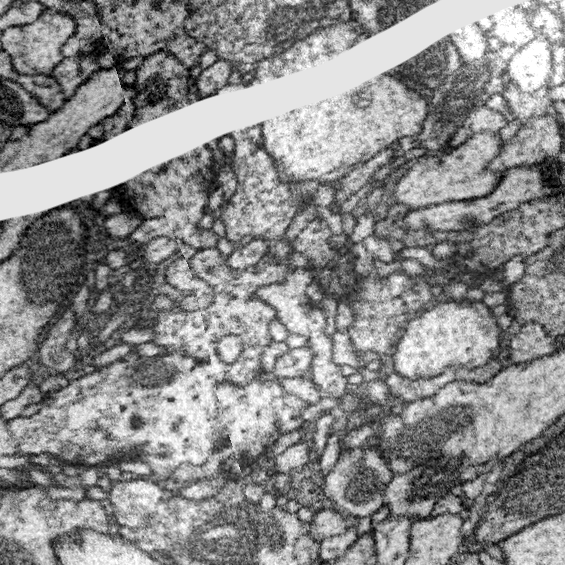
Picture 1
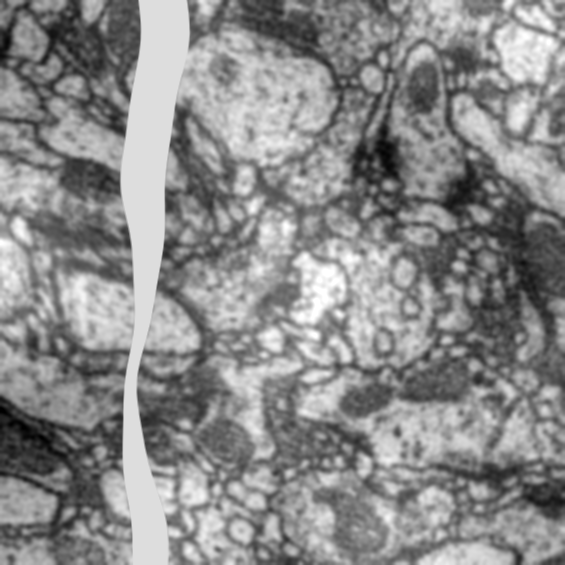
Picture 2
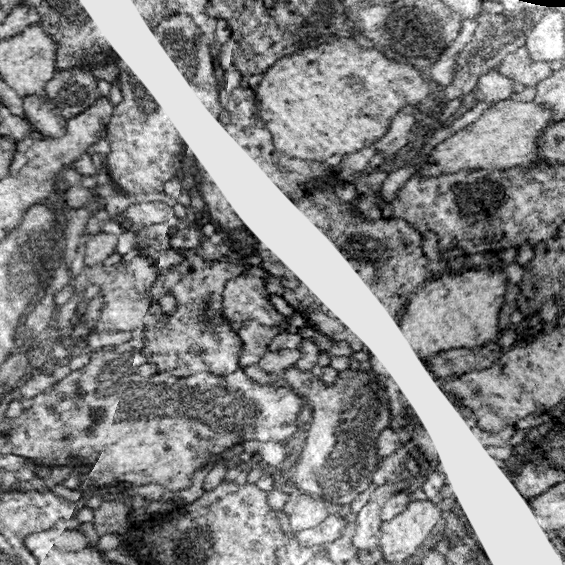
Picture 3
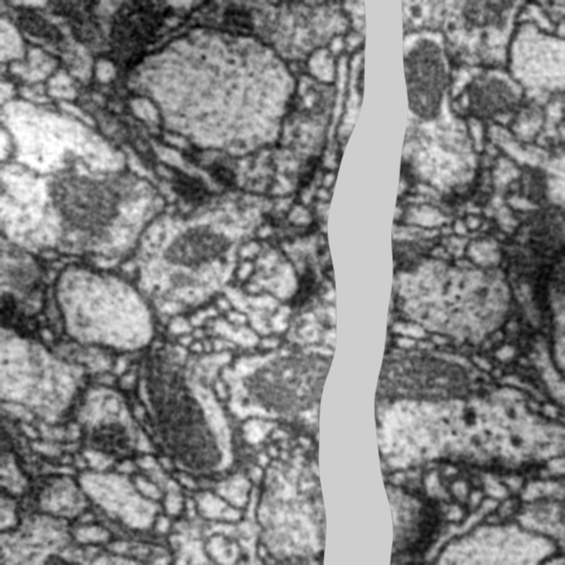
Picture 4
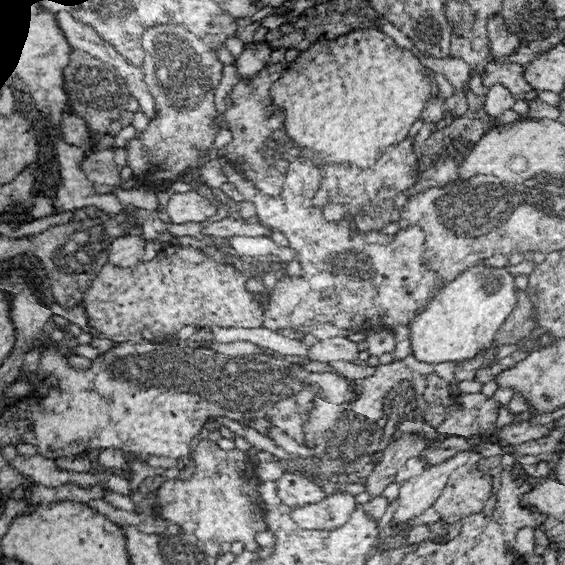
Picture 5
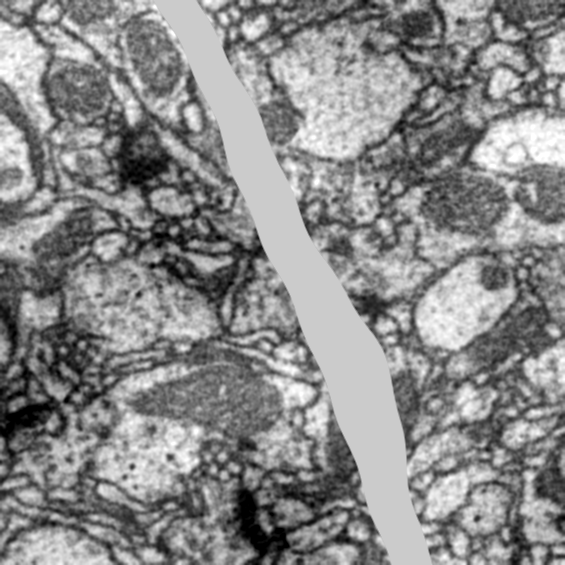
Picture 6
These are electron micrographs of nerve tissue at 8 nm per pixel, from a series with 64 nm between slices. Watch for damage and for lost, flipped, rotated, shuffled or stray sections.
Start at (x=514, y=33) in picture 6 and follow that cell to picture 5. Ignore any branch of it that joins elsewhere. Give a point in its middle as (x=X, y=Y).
(x=501, y=43)

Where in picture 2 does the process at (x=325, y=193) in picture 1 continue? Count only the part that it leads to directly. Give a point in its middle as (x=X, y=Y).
(x=253, y=206)

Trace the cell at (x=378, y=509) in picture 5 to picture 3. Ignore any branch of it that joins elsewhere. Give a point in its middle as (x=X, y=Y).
(x=393, y=507)

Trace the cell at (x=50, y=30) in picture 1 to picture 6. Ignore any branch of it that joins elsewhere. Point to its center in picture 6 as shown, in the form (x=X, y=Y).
(x=12, y=56)

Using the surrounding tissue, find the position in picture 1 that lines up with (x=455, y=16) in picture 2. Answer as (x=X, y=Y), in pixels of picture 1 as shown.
(x=119, y=25)

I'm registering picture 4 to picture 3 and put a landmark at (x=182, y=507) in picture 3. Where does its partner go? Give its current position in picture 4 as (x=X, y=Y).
(x=394, y=483)

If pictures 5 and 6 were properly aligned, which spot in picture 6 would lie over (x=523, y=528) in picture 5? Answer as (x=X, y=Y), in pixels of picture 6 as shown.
(x=542, y=550)

